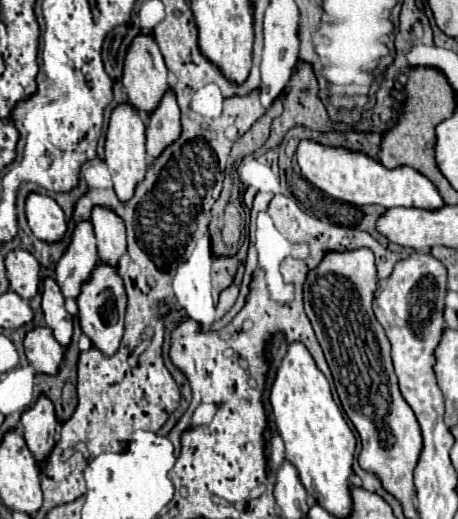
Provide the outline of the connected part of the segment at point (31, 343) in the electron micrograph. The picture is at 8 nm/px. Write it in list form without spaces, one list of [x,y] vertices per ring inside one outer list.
[[[46,326],[34,328],[24,338],[24,352],[38,374],[54,376],[64,360],[64,348],[56,342]]]

